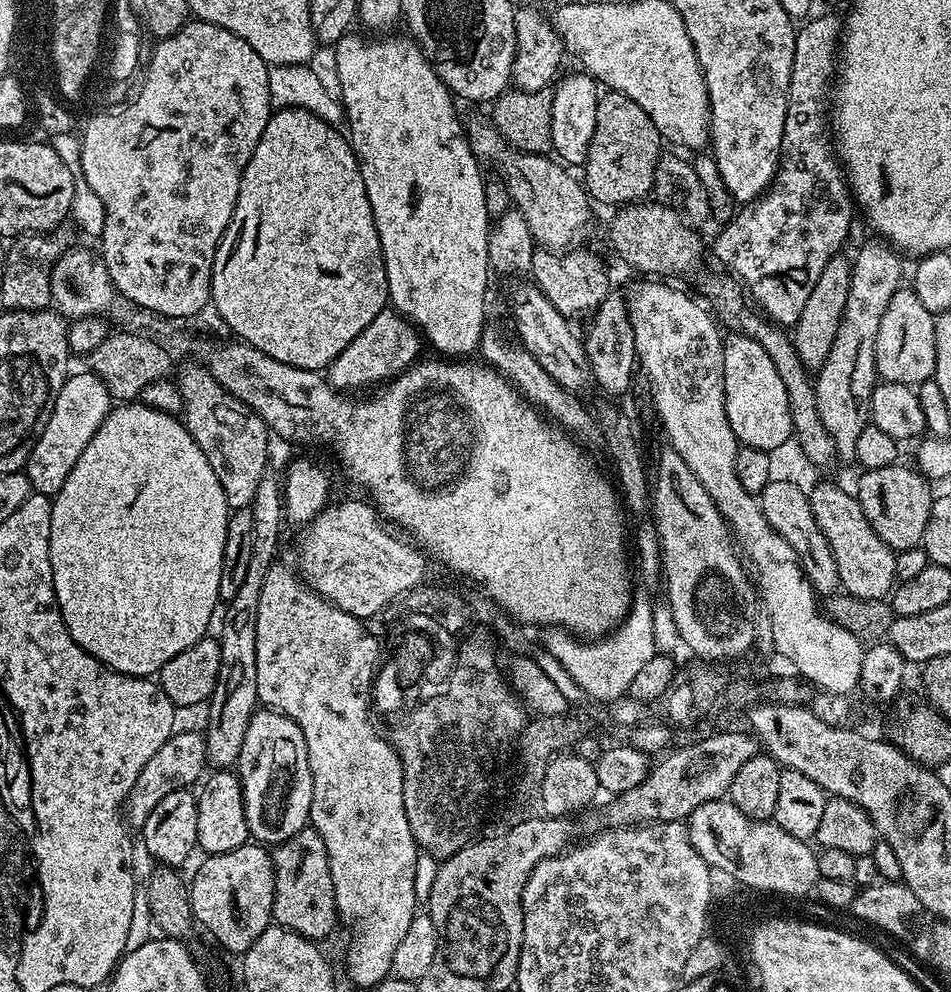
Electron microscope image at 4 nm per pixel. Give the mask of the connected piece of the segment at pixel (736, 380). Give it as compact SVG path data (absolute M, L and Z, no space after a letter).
M732 334L725 339L724 389L726 418L730 418L730 430L734 430L743 447L772 454L775 448L793 439L790 402L786 398L786 386L782 386L782 374L778 374L774 358L748 336Z

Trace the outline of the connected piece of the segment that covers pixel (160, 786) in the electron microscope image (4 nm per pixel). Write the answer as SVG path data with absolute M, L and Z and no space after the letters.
M177 730L173 732L172 737L162 746L162 750L158 750L158 754L154 754L154 758L150 758L150 762L146 762L146 766L142 766L142 774L138 774L138 782L134 782L122 809L127 823L133 829L143 829L146 818L150 818L150 810L154 810L154 806L158 806L158 802L162 802L162 798L166 798L166 794L174 794L174 790L179 788L191 789L192 783L196 779L199 781L205 775L204 768L208 767L203 731L183 732L183 730Z

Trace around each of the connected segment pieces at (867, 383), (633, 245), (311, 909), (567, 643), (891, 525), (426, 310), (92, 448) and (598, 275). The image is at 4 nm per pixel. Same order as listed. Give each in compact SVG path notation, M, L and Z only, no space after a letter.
M875 238L876 240L868 240L860 249L857 250L856 256L852 260L852 281L850 282L850 294L846 298L846 310L844 311L844 317L842 322L838 326L838 334L834 338L834 346L830 350L828 355L828 361L819 368L815 373L814 383L816 385L816 397L818 398L818 412L822 414L822 426L826 426L826 430L830 430L830 434L834 438L834 446L836 447L837 457L842 461L849 460L849 462L856 459L856 447L858 446L858 434L862 434L862 430L870 422L870 413L872 411L872 395L876 389L878 383L878 377L876 375L876 339L878 338L878 325L882 323L882 314L886 314L886 306L890 306L890 298L894 298L894 294L902 287L903 278L906 276L906 268L904 272L904 264L901 253L897 249L893 248L887 240L883 238Z
M659 202L625 204L612 220L612 248L632 268L648 272L652 278L672 278L679 272L692 272L700 264L706 244L691 228L689 221L673 207Z
M311 826L298 830L294 838L271 849L274 870L274 906L272 919L283 928L302 934L307 940L324 942L338 925L334 878L330 878L330 858L322 834Z
M633 601L629 613L609 632L595 642L579 642L571 633L556 625L547 625L538 637L543 651L548 652L567 670L574 682L588 697L609 704L622 695L627 695L635 675L658 653L653 634L653 603Z
M904 462L882 466L878 470L864 470L859 474L860 481L854 487L854 495L866 518L870 518L874 534L896 552L917 547L923 541L926 522L930 522L930 506L934 499L933 485L928 477L915 467L907 468Z
M349 34L336 41L336 80L340 83L338 96L344 106L347 131L350 133L352 150L360 163L362 182L366 186L366 198L370 198L370 210L374 214L374 226L378 230L378 238L382 242L382 258L386 262L386 278L388 279L388 298L391 307L399 312L405 320L416 327L416 331L433 348L433 353L444 358L464 358L478 349L480 336L486 327L484 320L484 303L488 300L488 276L490 277L490 261L488 258L488 229L490 217L486 210L486 194L484 193L485 177L480 176L482 164L471 152L468 145L465 125L460 125L456 117L454 97L440 76L432 69L432 63L420 51L420 45L407 35L393 35L391 38L369 38L367 35Z
M139 402L117 403L112 411L109 412L108 417L102 422L102 426L98 426L94 438L90 438L86 450L82 450L82 458L78 458L78 462L74 462L74 470L70 470L70 474L66 478L62 490L58 490L58 494L51 497L51 501L52 513L50 514L48 549L50 550L50 566L52 567L54 594L56 595L56 601L60 607L62 618L66 622L66 630L70 630L70 638L74 638L74 642L78 642L78 646L82 646L82 650L86 650L86 654L98 658L98 662L102 662L108 668L113 668L115 672L121 672L127 676L137 678L152 678L159 673L162 666L166 666L166 662L170 662L170 658L174 658L174 654L182 654L182 650L194 646L199 640L203 640L209 635L208 623L211 622L212 615L216 612L216 604L219 605L221 603L220 583L222 582L222 554L226 550L226 530L228 529L230 509L226 502L226 494L222 490L222 482L218 482L218 474L214 474L214 469L211 468L210 462L206 462L206 454L202 454L198 442L194 442L194 438L188 433L188 427L184 425L183 419L171 416L170 414L162 414L162 410L150 410L150 406Z
M540 246L533 251L529 264L533 283L562 315L569 318L594 312L612 290L603 260L586 249L574 248L567 254L559 254Z

